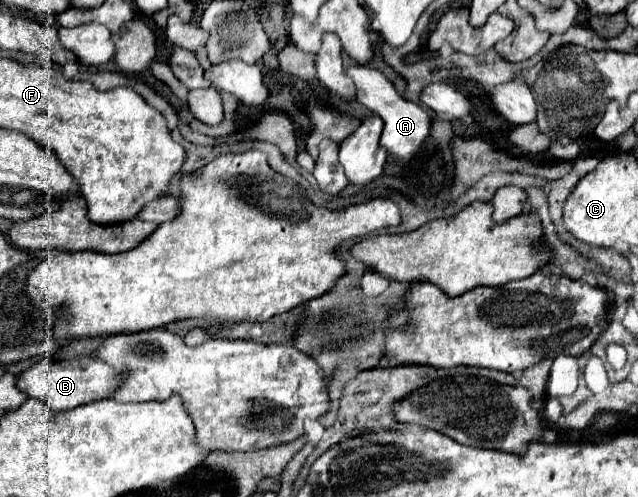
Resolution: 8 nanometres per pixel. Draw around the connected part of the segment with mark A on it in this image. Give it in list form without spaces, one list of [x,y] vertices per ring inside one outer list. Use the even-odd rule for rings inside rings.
[[[355,65],[347,69],[347,75],[355,81],[357,87],[357,101],[361,105],[365,105],[371,113],[377,113],[385,127],[383,127],[383,135],[381,135],[381,147],[385,147],[389,153],[393,153],[395,157],[399,157],[401,161],[411,161],[415,157],[415,153],[421,149],[423,141],[429,137],[431,131],[431,113],[425,107],[417,107],[417,103],[411,103],[407,99],[403,99],[391,81],[387,81],[387,77],[377,71],[371,69],[369,65]]]

